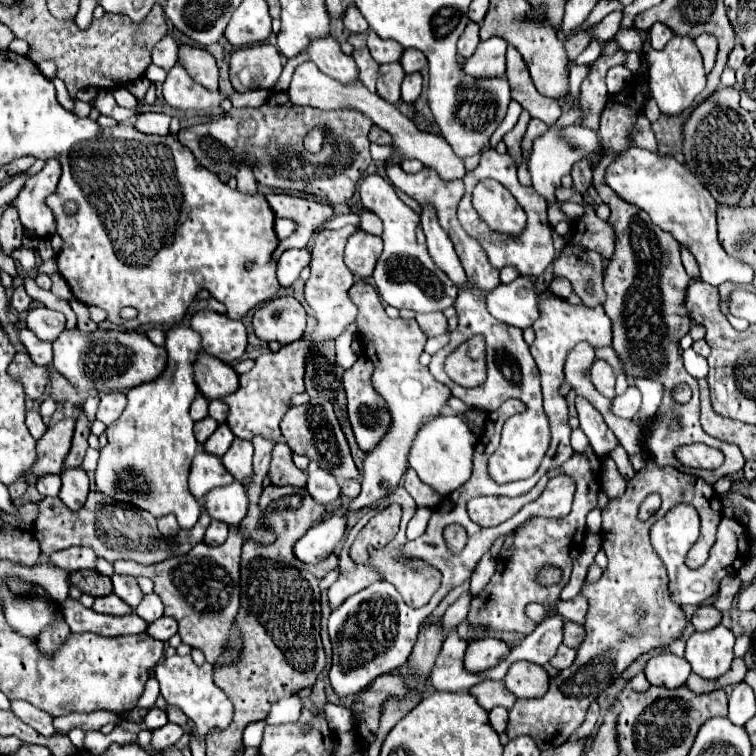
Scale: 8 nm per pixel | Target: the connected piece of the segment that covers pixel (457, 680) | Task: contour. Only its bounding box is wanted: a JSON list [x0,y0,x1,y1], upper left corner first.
[431,632,489,692]

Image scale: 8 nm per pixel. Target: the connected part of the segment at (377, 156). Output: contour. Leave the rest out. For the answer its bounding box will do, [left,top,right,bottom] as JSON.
[370,143,393,162]

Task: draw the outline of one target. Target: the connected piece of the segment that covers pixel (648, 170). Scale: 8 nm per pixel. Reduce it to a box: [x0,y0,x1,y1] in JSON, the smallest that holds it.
[605,148,753,286]

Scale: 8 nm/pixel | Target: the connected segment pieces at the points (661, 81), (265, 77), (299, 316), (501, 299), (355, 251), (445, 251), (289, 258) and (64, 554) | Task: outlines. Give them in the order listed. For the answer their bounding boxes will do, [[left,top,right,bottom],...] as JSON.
[[645,36,705,116],[229,44,281,92],[253,296,305,344],[485,276,539,328],[345,230,383,280],[421,206,467,286],[277,248,311,286],[49,548,95,572]]

